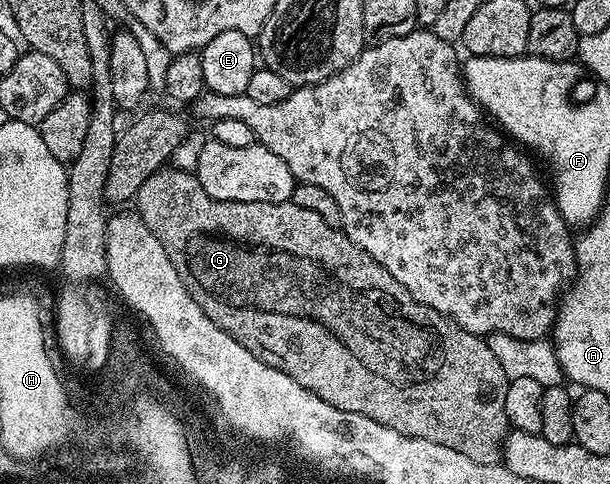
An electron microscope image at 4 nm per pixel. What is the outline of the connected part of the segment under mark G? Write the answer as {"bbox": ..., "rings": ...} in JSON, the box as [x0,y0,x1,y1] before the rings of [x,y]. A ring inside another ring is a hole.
{"bbox":[134,165,508,463],"rings":[[[165,165],[152,176],[147,177],[141,188],[138,189],[134,198],[135,210],[140,216],[150,233],[158,237],[162,249],[166,249],[169,261],[178,269],[178,277],[182,277],[182,285],[196,295],[198,305],[218,329],[230,333],[258,361],[262,361],[267,367],[278,369],[286,373],[286,377],[292,377],[302,385],[302,389],[310,389],[322,401],[334,405],[343,411],[358,413],[378,421],[378,425],[386,425],[406,437],[414,437],[422,441],[434,441],[438,445],[446,445],[446,449],[454,449],[454,453],[462,453],[470,457],[470,461],[479,463],[500,463],[502,459],[502,440],[508,434],[508,418],[506,417],[506,389],[508,388],[508,377],[501,362],[494,357],[487,338],[470,333],[456,324],[455,319],[430,309],[430,305],[422,305],[402,286],[370,253],[358,249],[354,241],[345,235],[339,227],[326,225],[318,213],[310,209],[302,209],[302,205],[291,205],[288,203],[263,203],[262,201],[218,201],[211,199],[202,189],[202,185],[196,180],[191,171],[180,171],[175,165]]]}

